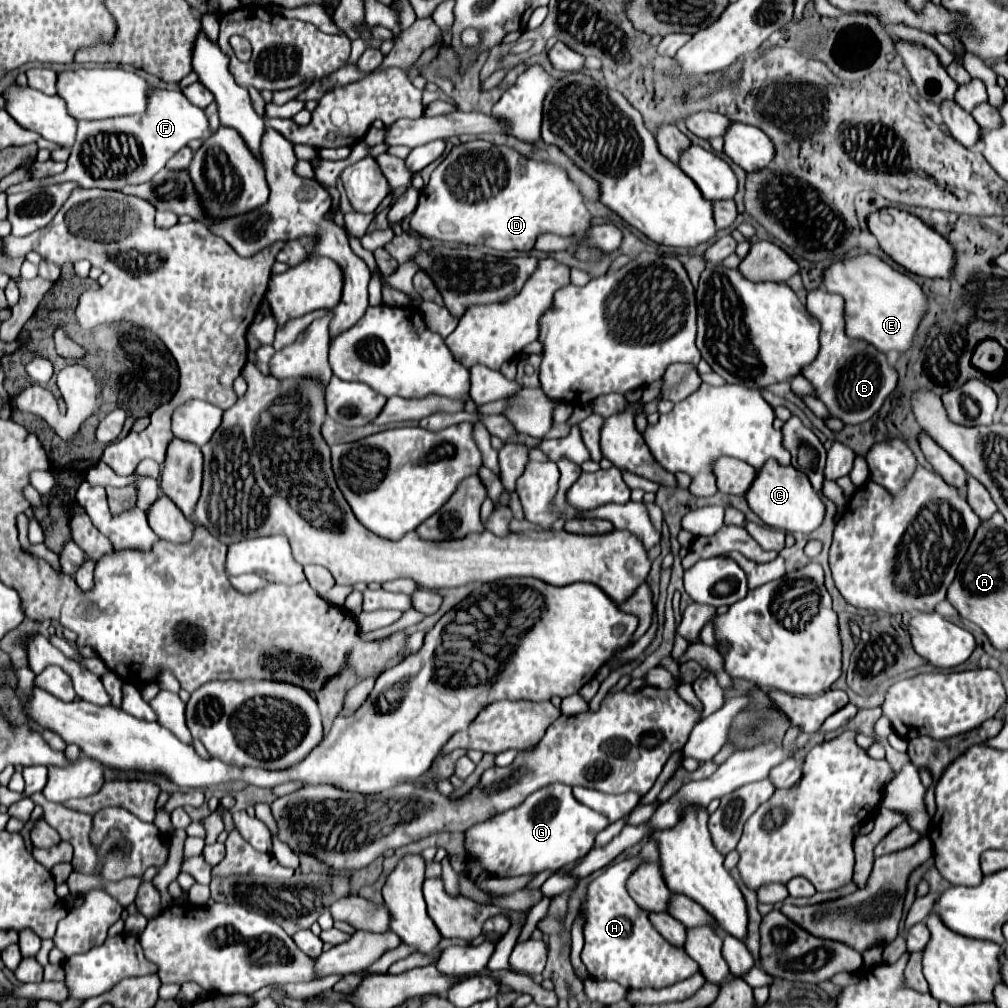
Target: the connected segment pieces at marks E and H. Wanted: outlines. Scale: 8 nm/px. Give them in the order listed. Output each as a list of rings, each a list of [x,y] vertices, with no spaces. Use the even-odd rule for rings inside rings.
[[[861,254],[843,262],[833,262],[823,272],[823,286],[827,292],[839,294],[845,300],[845,334],[861,338],[879,352],[911,348],[915,328],[927,306],[927,298],[917,282],[909,276],[893,270],[881,258],[873,254]]]
[[[649,842],[639,856],[609,866],[589,884],[587,896],[581,904],[585,938],[581,962],[595,980],[615,980],[625,988],[665,988],[693,976],[699,972],[699,966],[683,948],[669,944],[659,932],[655,932],[647,912],[631,900],[625,882],[641,862],[659,862],[655,842]]]

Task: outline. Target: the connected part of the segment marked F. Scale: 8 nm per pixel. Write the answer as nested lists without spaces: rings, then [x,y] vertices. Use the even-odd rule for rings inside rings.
[[[153,88],[147,94],[147,110],[143,114],[91,120],[77,124],[77,138],[71,146],[67,170],[49,182],[75,180],[83,188],[119,190],[127,184],[151,180],[155,172],[165,168],[167,160],[193,138],[207,138],[209,122],[201,108],[191,104],[181,90]]]

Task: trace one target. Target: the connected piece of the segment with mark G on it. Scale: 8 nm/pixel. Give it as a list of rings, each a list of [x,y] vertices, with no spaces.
[[[551,784],[533,792],[509,812],[467,828],[465,850],[467,858],[475,858],[487,874],[497,878],[539,874],[543,870],[559,870],[583,858],[593,848],[595,836],[609,824],[605,816],[579,804],[571,794],[571,786]]]

